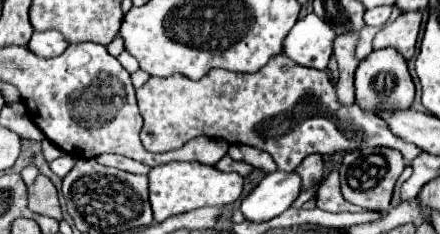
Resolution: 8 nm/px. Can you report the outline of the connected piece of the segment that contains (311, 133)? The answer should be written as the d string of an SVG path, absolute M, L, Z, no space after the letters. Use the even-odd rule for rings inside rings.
M283 54L271 58L257 74L211 70L197 82L179 78L179 74L165 80L150 76L137 90L137 104L143 116L141 144L149 152L177 150L197 136L207 136L265 150L283 172L293 172L309 154L339 150L385 146L399 150L407 162L421 154L417 146L393 138L389 126L375 114L357 104L341 106L327 72L303 68Z

